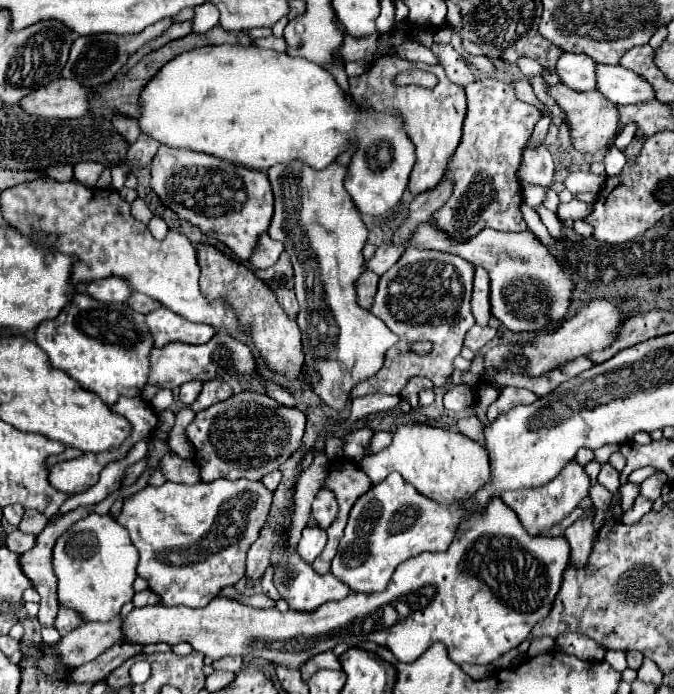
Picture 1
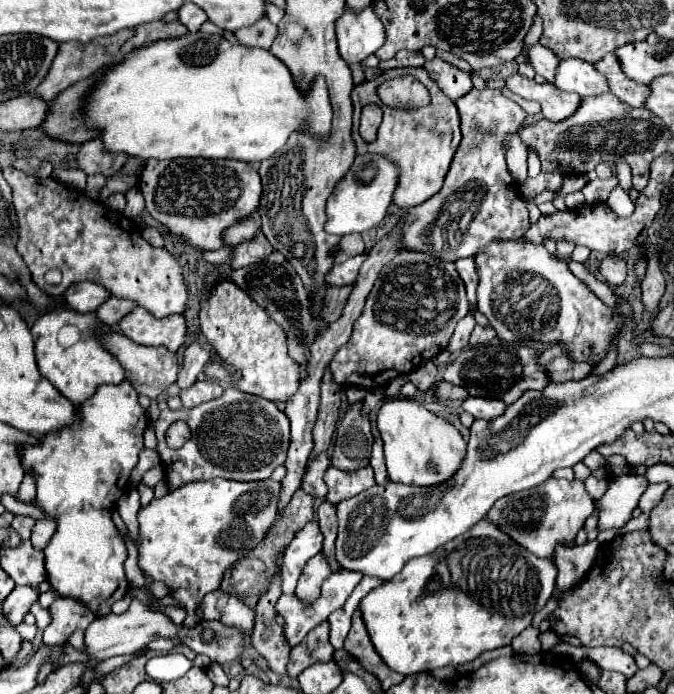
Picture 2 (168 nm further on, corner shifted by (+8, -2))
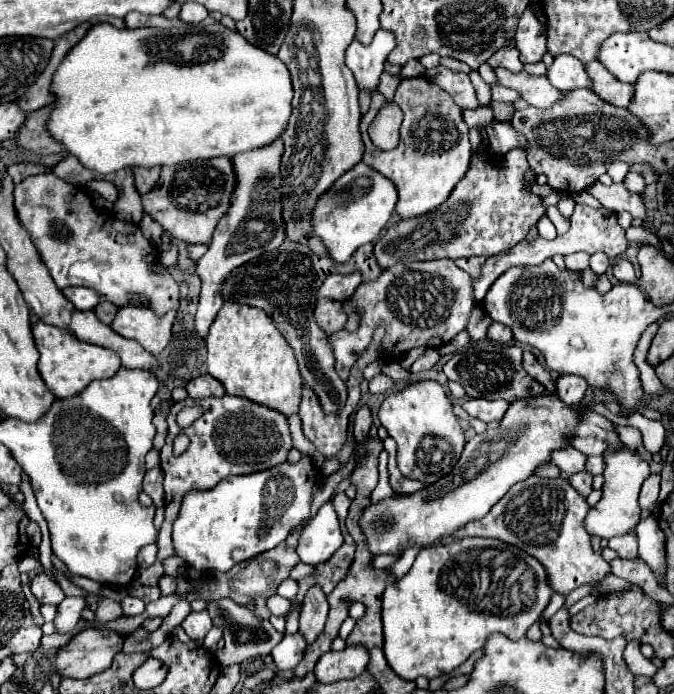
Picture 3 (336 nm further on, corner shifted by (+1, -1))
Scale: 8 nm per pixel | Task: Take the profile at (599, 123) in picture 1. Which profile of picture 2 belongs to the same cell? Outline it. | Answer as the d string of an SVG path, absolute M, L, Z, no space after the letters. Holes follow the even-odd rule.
M519 73L507 77L505 87L529 101L537 101L541 105L543 117L549 121L567 119L581 103L581 97L573 93L563 93L553 83L535 83L533 79L527 79Z

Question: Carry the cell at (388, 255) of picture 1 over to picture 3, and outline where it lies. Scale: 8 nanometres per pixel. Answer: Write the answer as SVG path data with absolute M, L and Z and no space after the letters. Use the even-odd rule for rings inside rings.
M354 270L348 276L342 274L332 274L324 280L324 284L320 286L320 296L318 298L330 298L330 300L348 300L354 290L362 284L362 274L358 270Z

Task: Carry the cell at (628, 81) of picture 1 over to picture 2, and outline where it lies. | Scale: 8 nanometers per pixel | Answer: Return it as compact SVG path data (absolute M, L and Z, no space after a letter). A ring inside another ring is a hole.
M561 59L553 85L559 91L577 93L581 97L609 91L605 77L591 63L579 59Z

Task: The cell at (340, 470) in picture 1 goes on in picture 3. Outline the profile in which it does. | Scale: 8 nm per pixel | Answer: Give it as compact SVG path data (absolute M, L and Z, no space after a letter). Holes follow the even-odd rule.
M310 586L310 590L304 596L300 612L300 632L304 634L308 644L316 640L316 636L322 632L326 616L328 616L326 594L320 590L320 586Z

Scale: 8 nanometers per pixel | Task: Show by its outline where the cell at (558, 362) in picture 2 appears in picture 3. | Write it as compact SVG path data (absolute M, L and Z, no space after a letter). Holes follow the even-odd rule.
M524 352L524 370L528 372L528 376L532 376L534 380L538 380L540 384L544 384L546 392L548 394L554 394L556 392L556 382L554 378L550 376L550 372L536 360L536 356L532 352Z

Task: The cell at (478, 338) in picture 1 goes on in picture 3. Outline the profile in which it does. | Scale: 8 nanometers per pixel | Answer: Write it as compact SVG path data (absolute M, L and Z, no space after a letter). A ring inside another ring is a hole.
M492 322L488 326L488 340L494 342L510 342L512 340L512 330L500 322Z

